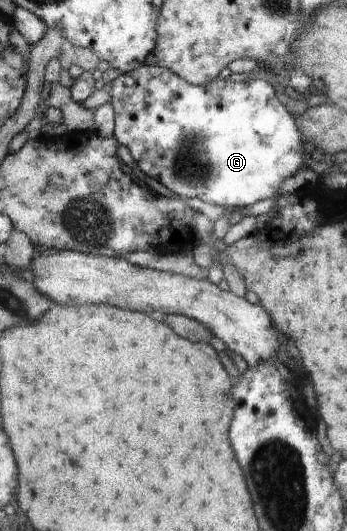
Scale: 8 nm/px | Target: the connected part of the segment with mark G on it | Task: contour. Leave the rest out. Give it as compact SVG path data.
M139 66L132 73L120 74L116 77L112 84L107 87L111 97L111 103L114 108L114 138L120 145L128 148L131 156L136 162L139 170L144 172L146 176L158 180L174 194L184 196L184 198L200 198L208 204L216 204L216 206L224 206L226 209L241 209L252 206L258 200L266 200L272 198L278 190L278 186L282 184L282 180L286 180L288 176L294 176L296 170L300 166L304 166L304 144L302 144L302 134L298 130L298 126L294 124L294 118L288 114L288 110L278 102L272 86L263 79L248 81L229 81L227 79L215 79L208 85L193 85L187 79L180 78L175 72L168 70L167 67L155 66Z

